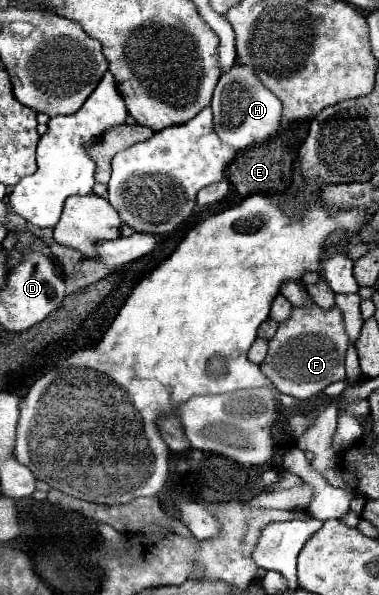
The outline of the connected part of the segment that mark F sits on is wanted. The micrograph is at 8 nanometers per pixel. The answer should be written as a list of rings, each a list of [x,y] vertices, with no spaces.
[[[312,297],[300,307],[292,307],[288,321],[278,325],[276,335],[268,343],[268,355],[262,361],[262,373],[274,383],[274,387],[296,399],[310,399],[318,395],[330,383],[342,381],[344,373],[344,355],[348,349],[348,335],[344,329],[344,315],[334,305],[332,309],[320,309]]]

